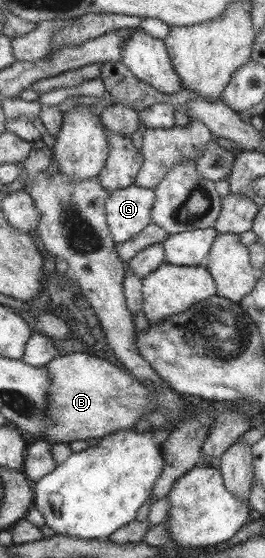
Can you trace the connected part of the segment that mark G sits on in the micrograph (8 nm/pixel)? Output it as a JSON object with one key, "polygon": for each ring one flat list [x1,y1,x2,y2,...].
{"polygon":[[137,184,111,192,105,201,104,212,115,244,132,239,148,226,154,200,152,189]]}

